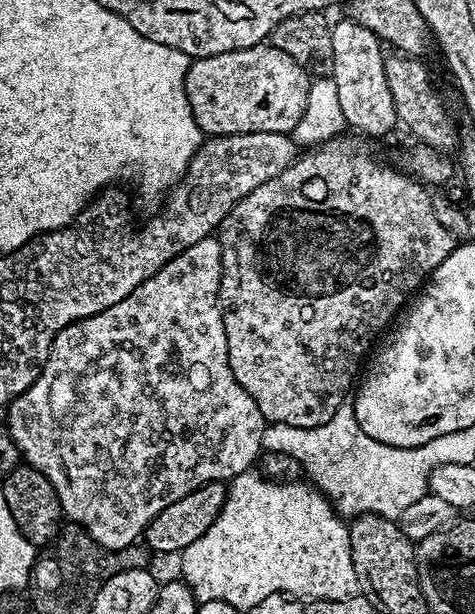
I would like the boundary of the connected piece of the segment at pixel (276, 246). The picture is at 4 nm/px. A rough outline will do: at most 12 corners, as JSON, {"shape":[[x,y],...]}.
{"shape":[[336,136],[217,231],[229,368],[324,426],[453,253]]}

